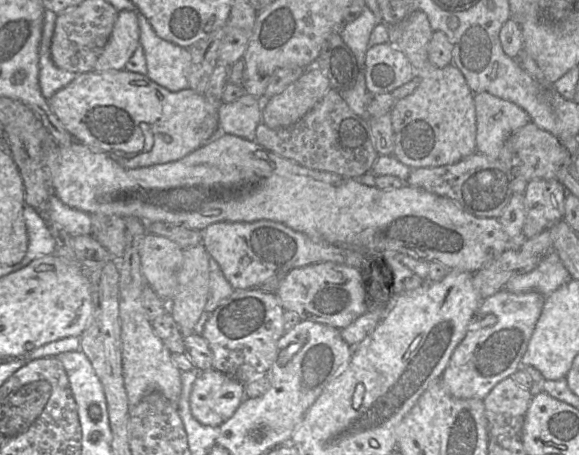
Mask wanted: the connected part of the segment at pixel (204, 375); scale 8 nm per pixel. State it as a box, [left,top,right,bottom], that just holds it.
[190,368,245,427]

